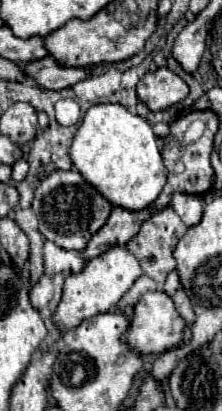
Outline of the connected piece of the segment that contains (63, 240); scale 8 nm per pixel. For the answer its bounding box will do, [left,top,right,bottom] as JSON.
[32,171,112,251]

